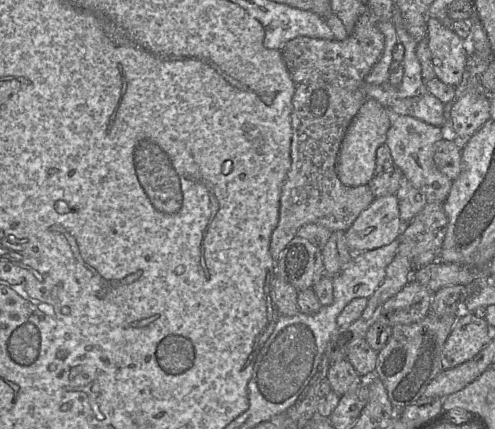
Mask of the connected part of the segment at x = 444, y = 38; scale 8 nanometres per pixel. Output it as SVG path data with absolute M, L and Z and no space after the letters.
M427 17L427 44L436 78L449 86L458 87L466 72L469 48L449 28L433 17Z

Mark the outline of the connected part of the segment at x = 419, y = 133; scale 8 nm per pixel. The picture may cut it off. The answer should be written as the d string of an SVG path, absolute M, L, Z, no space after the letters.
M387 109L390 127L387 131L385 145L390 149L394 166L419 190L428 202L444 203L452 187L453 180L440 172L434 164L434 145L442 139L454 139L451 128L443 130L407 115L400 115Z

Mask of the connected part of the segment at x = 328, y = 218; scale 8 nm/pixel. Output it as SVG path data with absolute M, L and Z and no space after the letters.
M305 82L297 84L293 95L291 114L291 168L283 185L279 221L272 232L270 254L278 260L283 249L296 236L298 230L306 224L319 224L330 231L347 231L359 214L375 199L368 184L350 187L341 183L336 173L336 159L346 130L359 111L367 96L359 88L342 88L323 82Z

